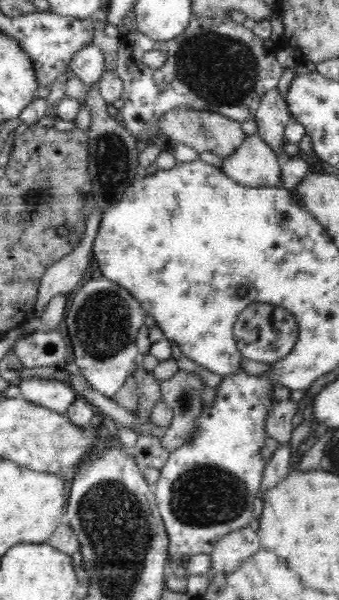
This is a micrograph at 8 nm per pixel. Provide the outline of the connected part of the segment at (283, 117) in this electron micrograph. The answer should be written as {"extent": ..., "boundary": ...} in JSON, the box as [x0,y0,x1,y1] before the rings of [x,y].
{"extent":[254,88,294,155],"boundary":[[[272,88],[261,98],[254,120],[257,123],[257,134],[273,148],[277,155],[281,152],[283,142],[287,142],[285,128],[294,122],[288,111],[288,104],[279,93],[279,88]]]}

